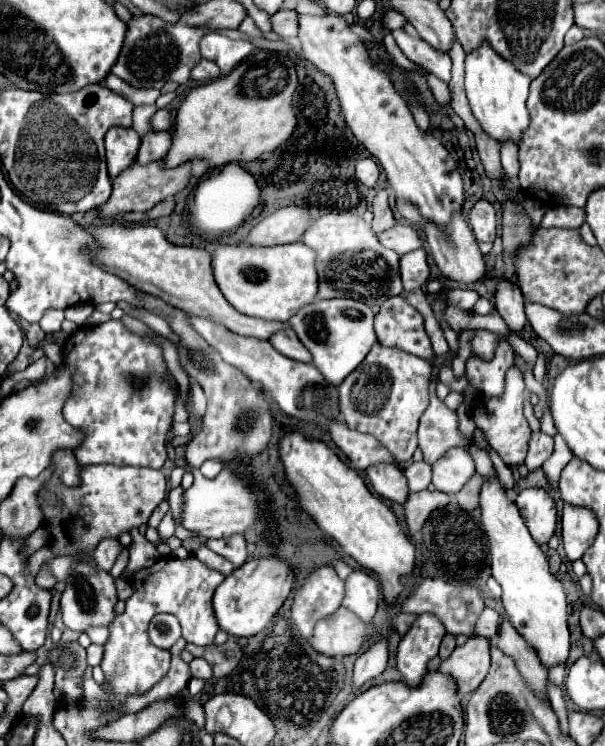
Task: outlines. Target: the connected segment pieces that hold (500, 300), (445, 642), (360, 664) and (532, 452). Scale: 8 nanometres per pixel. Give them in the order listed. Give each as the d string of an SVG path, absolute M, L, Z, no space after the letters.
M502 281L496 287L496 311L512 333L520 333L528 323L524 313L524 295L518 285L512 285L508 281Z
M448 633L448 635L442 639L442 645L440 645L440 653L438 653L438 657L444 661L444 659L454 651L454 647L456 647L456 637Z
M378 641L368 651L358 655L352 669L352 687L360 689L366 681L378 677L386 669L386 663L388 663L386 641Z
M532 433L528 457L524 461L528 471L534 471L534 469L542 467L542 463L552 455L552 447L554 447L552 437L548 437L546 433Z

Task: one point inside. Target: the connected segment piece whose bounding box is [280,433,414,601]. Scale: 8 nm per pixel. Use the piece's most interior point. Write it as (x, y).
(333, 494)

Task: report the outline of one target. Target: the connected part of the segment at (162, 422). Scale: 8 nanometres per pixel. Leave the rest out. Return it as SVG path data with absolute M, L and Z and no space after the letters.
M112 319L96 327L80 327L76 333L72 333L64 345L64 359L76 365L76 385L72 397L64 405L64 419L86 433L84 443L74 453L78 463L162 468L168 457L164 439L174 415L174 391L162 377L166 363L162 359L160 345L148 337L130 333L120 321Z

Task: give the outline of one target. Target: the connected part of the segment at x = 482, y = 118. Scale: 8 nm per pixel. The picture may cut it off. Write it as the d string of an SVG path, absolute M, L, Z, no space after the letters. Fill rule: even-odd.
M482 43L476 47L476 51L470 51L466 55L466 95L470 101L470 109L482 129L498 139L500 143L506 139L520 141L522 131L528 127L528 109L526 109L526 99L528 99L528 85L532 79L528 75L520 75L512 63L506 59L500 59L488 43Z

